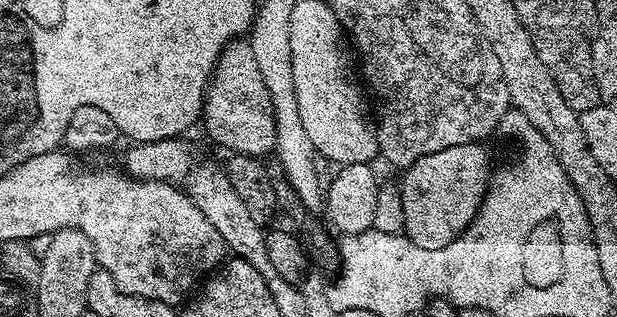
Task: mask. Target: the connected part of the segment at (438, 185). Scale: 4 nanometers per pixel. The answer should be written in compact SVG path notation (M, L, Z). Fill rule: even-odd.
M479 143L445 147L445 151L421 155L417 163L402 170L403 179L398 184L402 210L405 211L402 232L406 240L412 241L417 247L440 249L449 247L449 243L453 243L453 239L457 239L469 227L487 193L489 170L492 168L483 147Z

